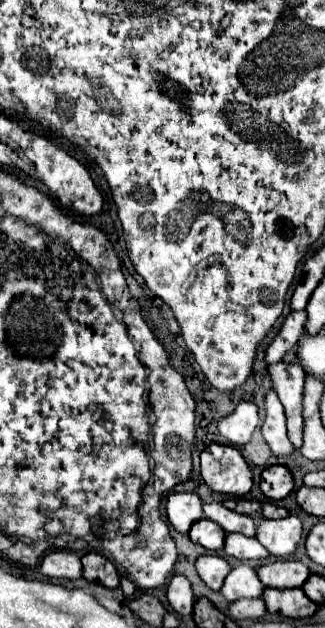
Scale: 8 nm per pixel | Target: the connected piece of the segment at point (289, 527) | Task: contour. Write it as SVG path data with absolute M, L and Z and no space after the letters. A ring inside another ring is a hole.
M288 516L280 520L262 520L256 538L266 546L266 550L272 556L286 558L296 550L302 538L302 522L298 516Z

